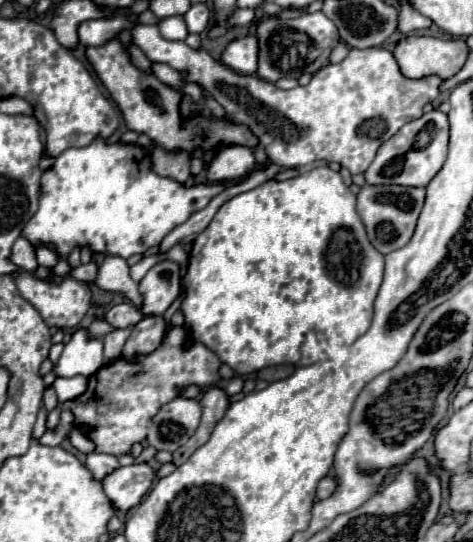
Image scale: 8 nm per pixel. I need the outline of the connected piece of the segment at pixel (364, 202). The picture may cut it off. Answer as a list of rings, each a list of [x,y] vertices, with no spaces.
[[[365,185],[361,187],[357,195],[357,213],[361,215],[367,227],[369,241],[373,243],[373,247],[379,253],[387,255],[409,243],[415,231],[417,217],[423,207],[423,199],[425,199],[425,189],[417,189],[417,187],[401,187],[401,185]]]

